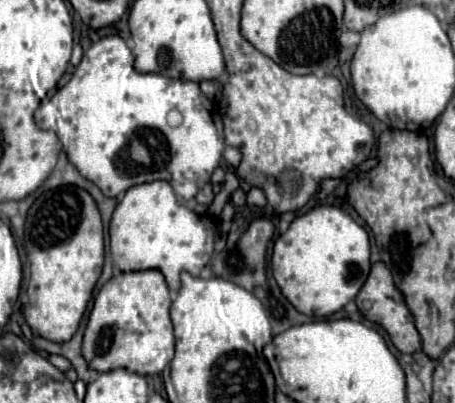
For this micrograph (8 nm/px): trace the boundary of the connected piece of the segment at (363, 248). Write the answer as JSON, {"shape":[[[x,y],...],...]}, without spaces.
{"shape":[[[315,205],[297,217],[273,245],[271,269],[289,303],[313,317],[327,317],[355,299],[369,275],[369,235],[351,215],[333,205]]]}

